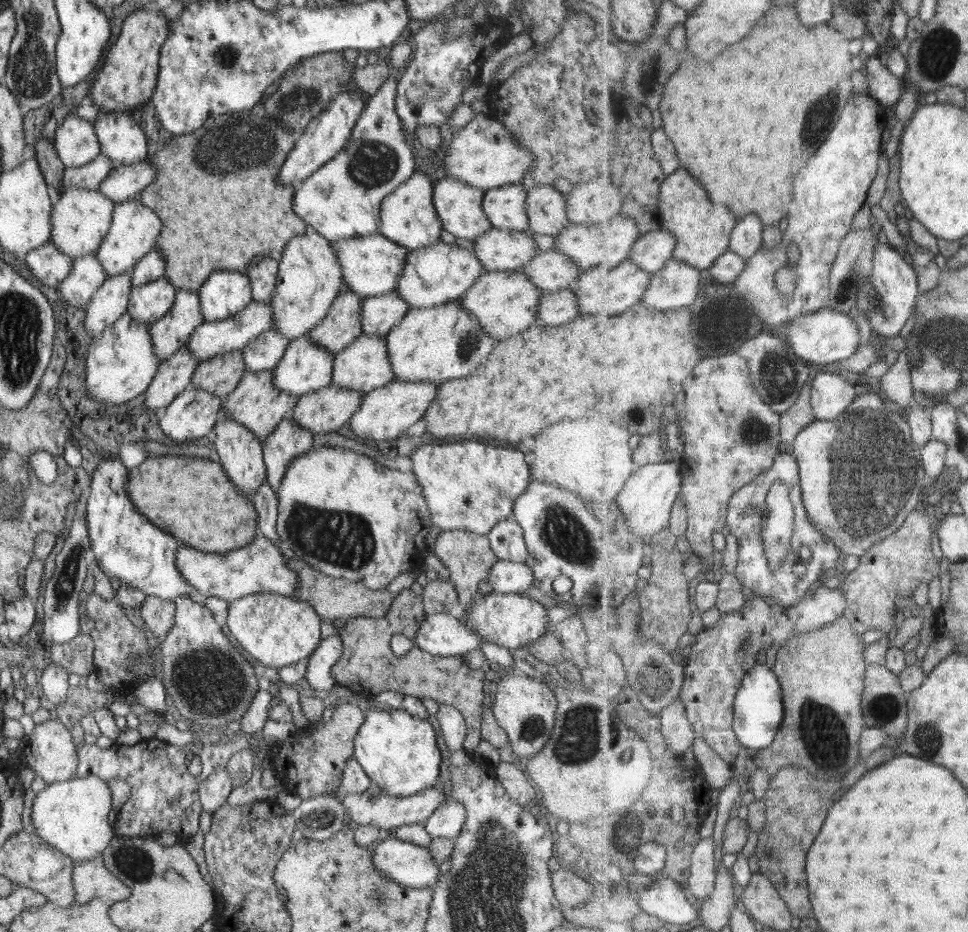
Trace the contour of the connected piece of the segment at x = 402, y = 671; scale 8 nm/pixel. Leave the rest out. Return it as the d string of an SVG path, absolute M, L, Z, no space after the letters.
M405 589L395 596L389 612L384 617L354 617L337 628L343 642L343 653L332 667L331 673L335 683L373 698L384 691L395 691L418 699L432 699L440 705L458 708L464 716L467 726L464 749L473 754L480 744L480 722L484 702L484 671L470 669L463 662L462 655L443 657L433 655L418 646L411 648L405 655L396 656L390 647L394 634L402 634L414 640L419 625L425 618L421 597Z

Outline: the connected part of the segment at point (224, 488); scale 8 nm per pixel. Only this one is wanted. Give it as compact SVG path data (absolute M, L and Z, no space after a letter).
M152 457L147 458L142 464L128 471L126 483L130 500L134 502L136 510L146 516L154 526L158 526L162 532L174 536L186 546L192 546L196 550L207 553L228 553L251 544L256 537L256 522L258 516L252 508L252 500L246 502L244 496L238 496L230 480L226 478L226 472L217 459L200 457Z

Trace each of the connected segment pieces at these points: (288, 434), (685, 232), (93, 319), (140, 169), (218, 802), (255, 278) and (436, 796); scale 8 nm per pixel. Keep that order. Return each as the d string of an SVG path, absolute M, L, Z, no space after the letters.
M288 414L262 442L267 481L276 495L290 462L313 448L313 438L314 434L310 430L298 426L291 414Z
M682 168L677 173L669 175L668 179L664 181L660 205L666 222L666 229L677 234L678 240L680 240L676 256L680 260L698 268L711 269L720 257L732 250L733 234L741 220L740 216L736 215L730 206L713 202L710 190L687 168Z
M132 271L108 277L85 306L84 328L92 337L102 334L127 312L132 290Z
M144 158L130 166L114 166L108 177L102 180L98 192L116 203L129 202L138 197L140 191L156 179L158 170L152 166L150 158Z
M218 766L218 770L212 776L208 776L206 780L200 780L198 784L201 808L212 815L215 810L227 802L233 789L228 770L226 767Z
M264 258L261 262L250 267L246 275L250 278L252 298L256 302L270 302L278 280L279 261Z
M372 784L362 794L342 796L341 802L344 810L346 810L346 814L350 814L350 818L353 821L360 822L361 824L367 823L382 830L383 834L387 835L391 834L400 826L425 822L440 804L444 802L444 799L444 792L438 790L435 786L421 790L412 796L394 797L388 793L381 792L376 784Z

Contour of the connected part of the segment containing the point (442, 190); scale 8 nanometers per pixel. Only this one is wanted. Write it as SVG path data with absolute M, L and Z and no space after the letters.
M450 176L435 182L433 185L432 203L438 218L440 218L440 222L442 222L442 228L456 238L466 238L466 240L470 241L475 241L486 231L490 230L493 226L482 211L484 193L485 191L480 190L480 188L474 188L474 186L464 184L464 182L453 180Z

